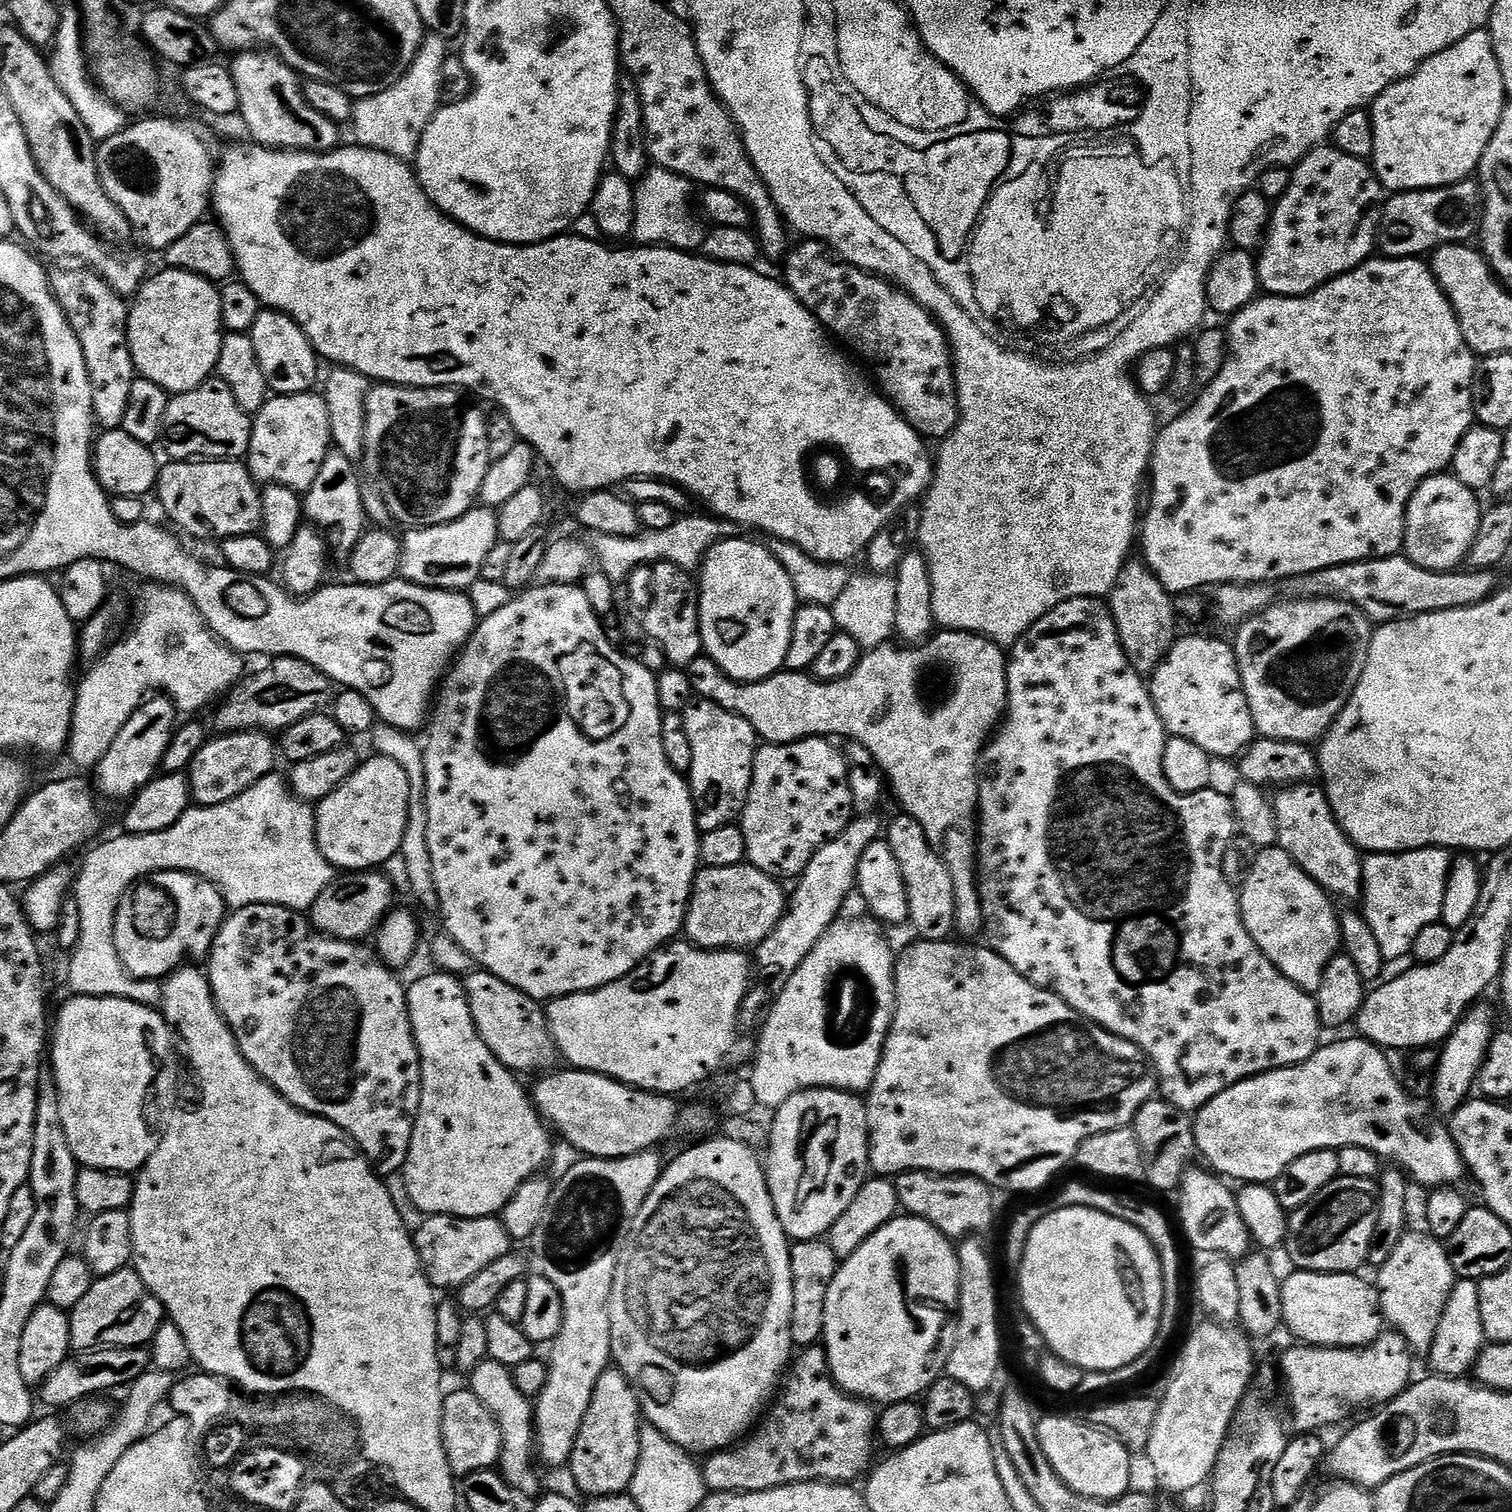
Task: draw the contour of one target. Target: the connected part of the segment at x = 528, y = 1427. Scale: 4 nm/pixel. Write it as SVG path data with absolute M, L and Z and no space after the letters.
M483 1360L471 1372L470 1380L472 1380L470 1391L478 1398L478 1402L482 1402L482 1406L486 1406L486 1410L490 1410L494 1422L498 1422L498 1430L502 1434L502 1450L500 1451L498 1468L504 1477L504 1481L521 1497L532 1495L532 1497L535 1497L541 1489L539 1490L540 1476L532 1469L532 1460L534 1464L534 1457L536 1456L536 1413L533 1401L526 1394L522 1394L522 1390L518 1390L518 1386L512 1381L512 1374L509 1368L493 1360Z

